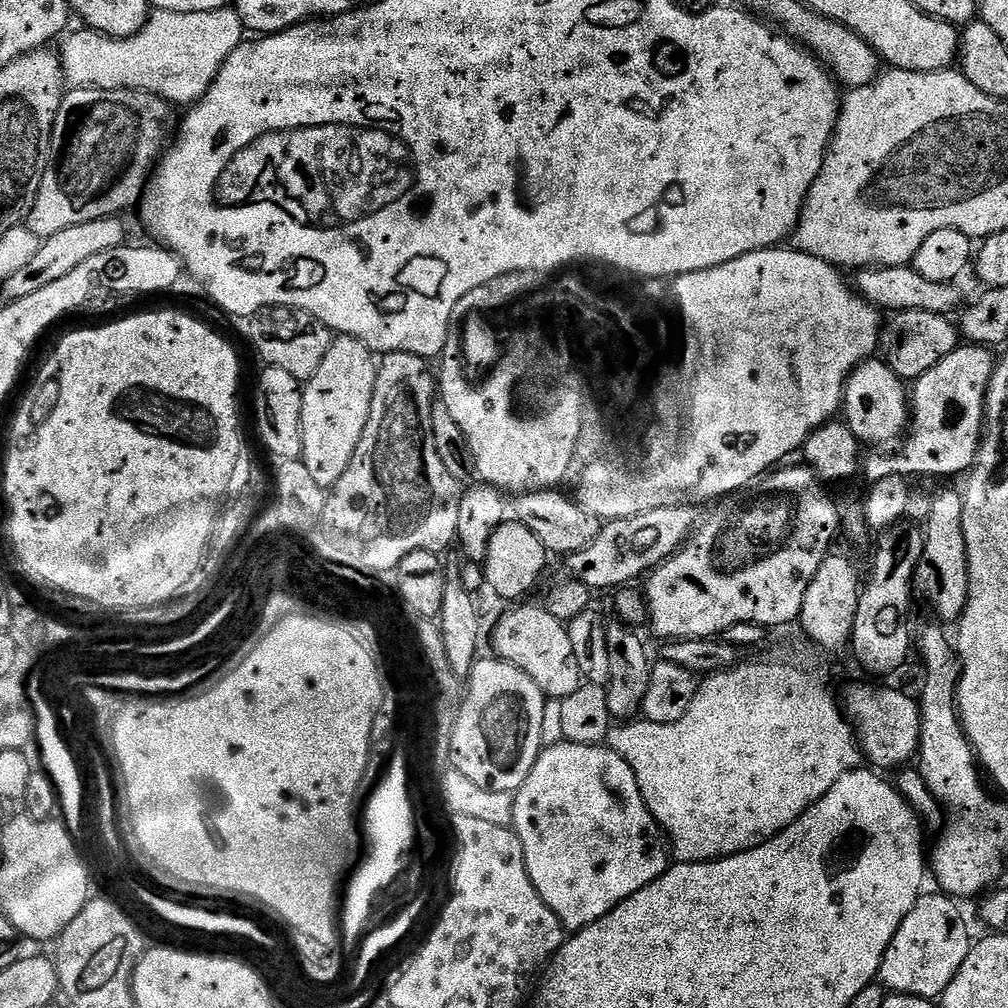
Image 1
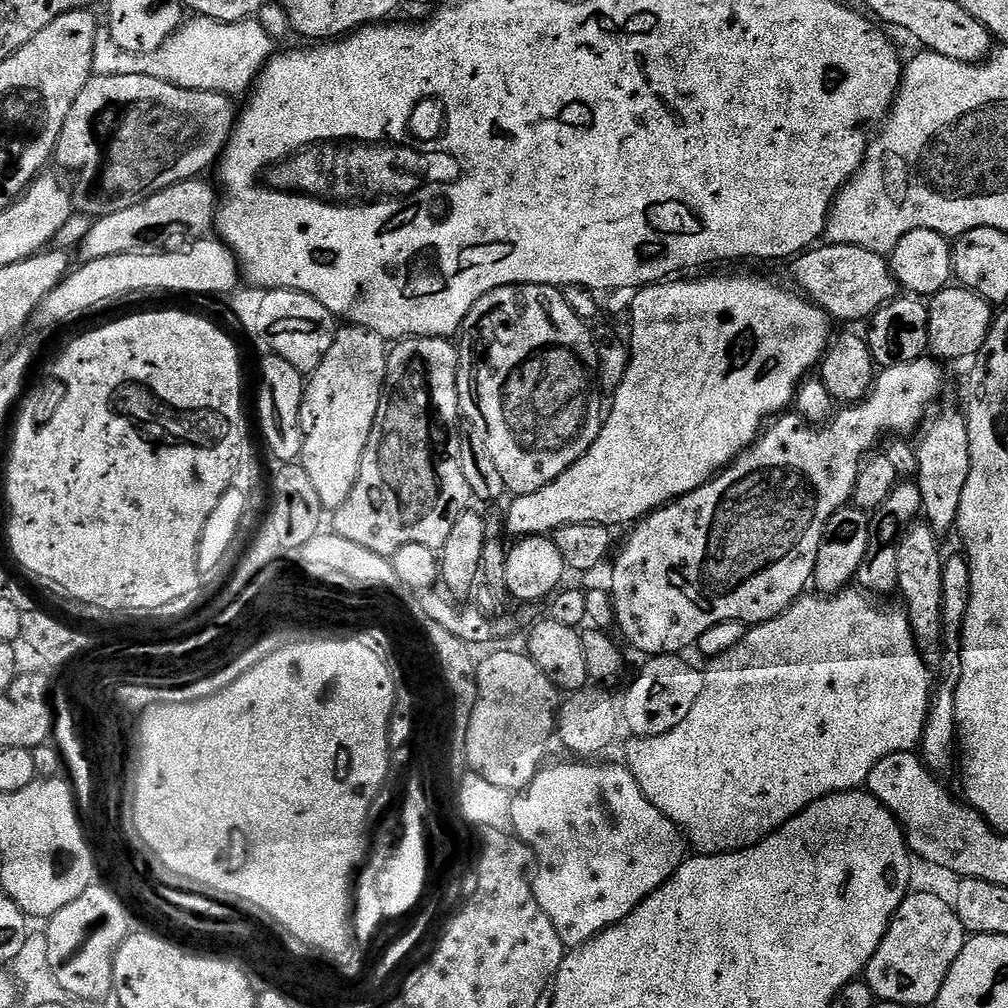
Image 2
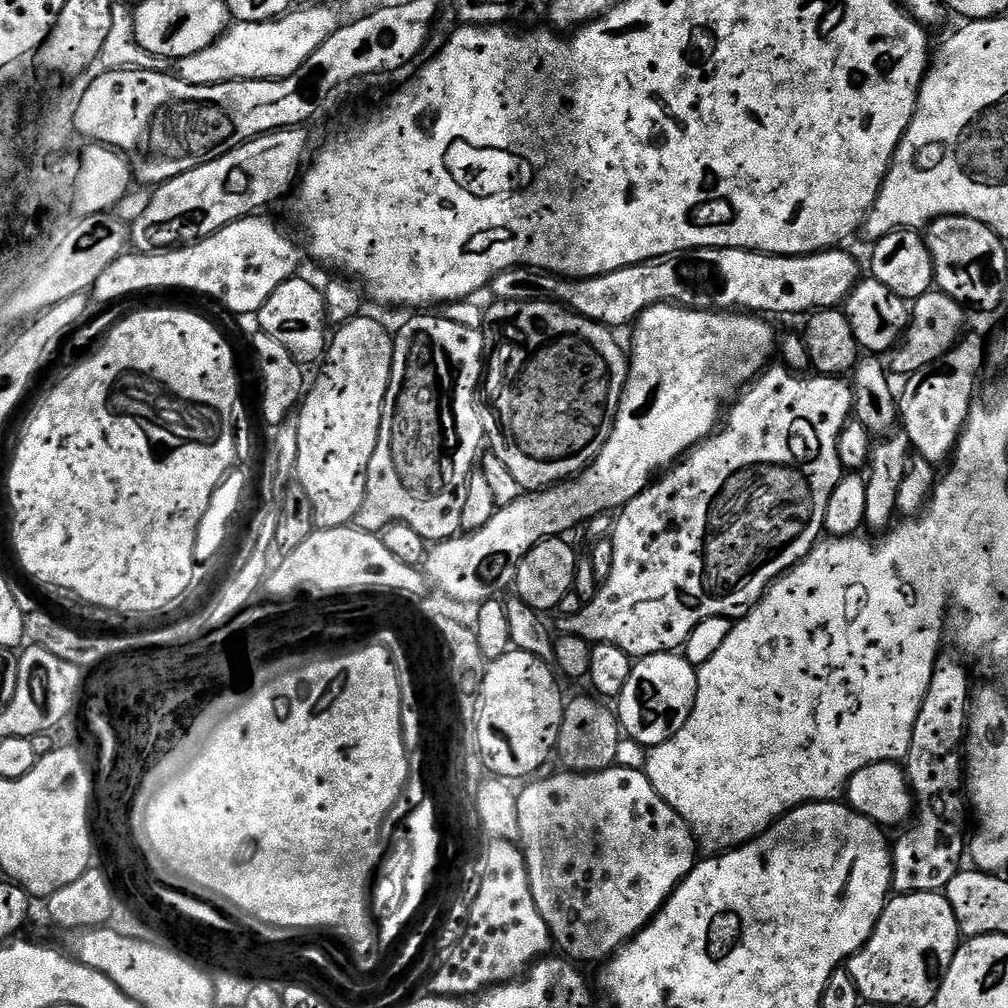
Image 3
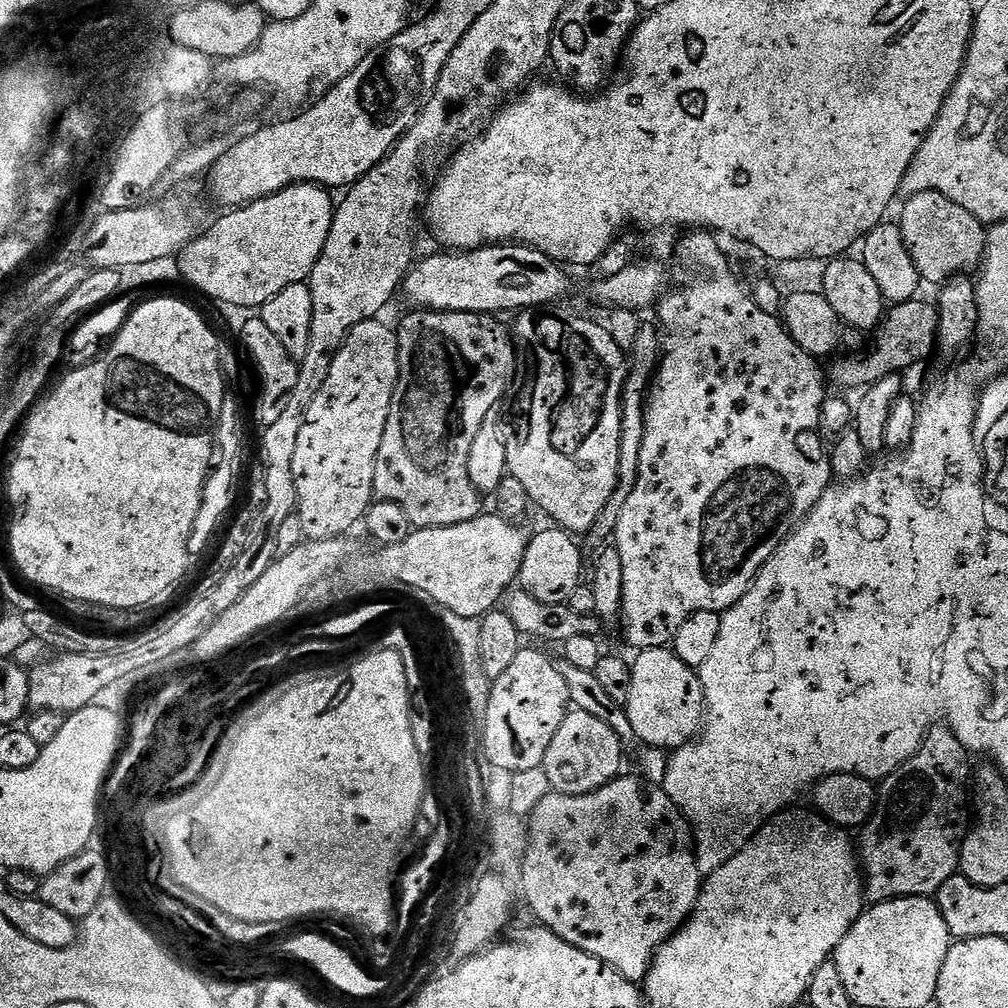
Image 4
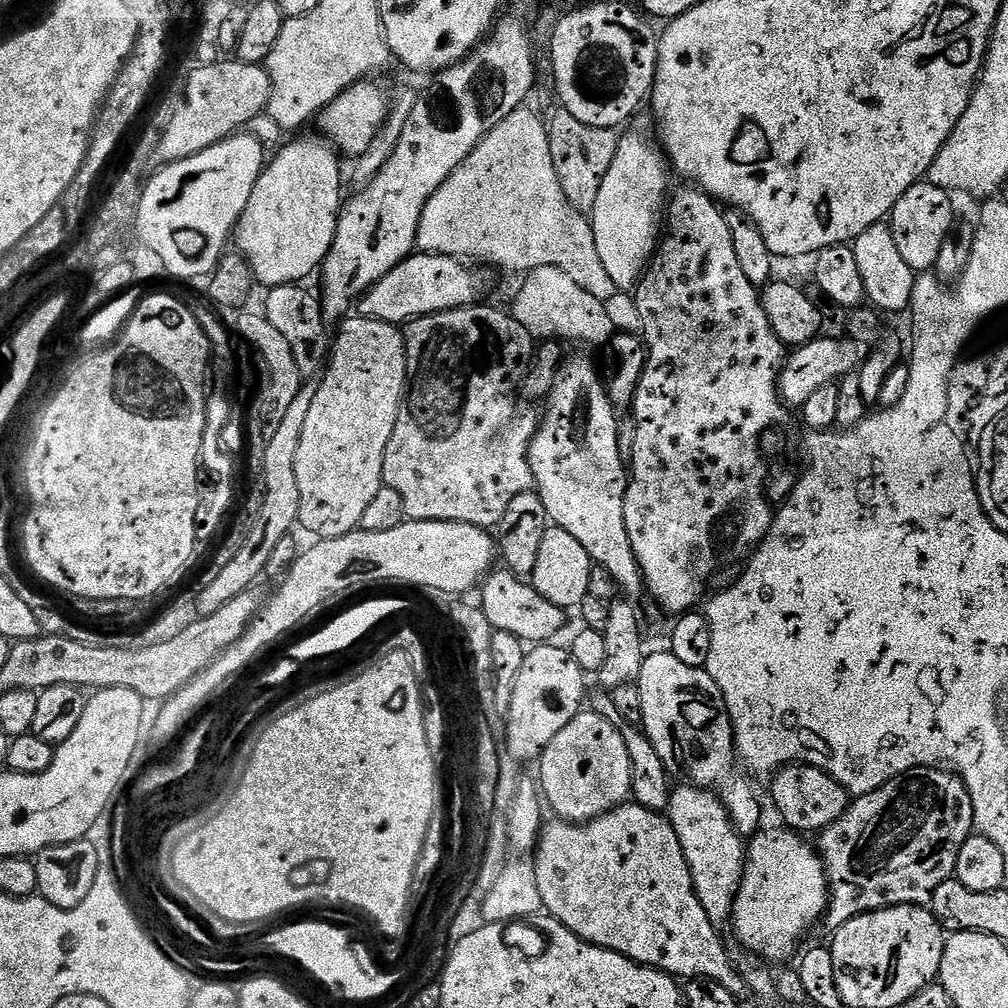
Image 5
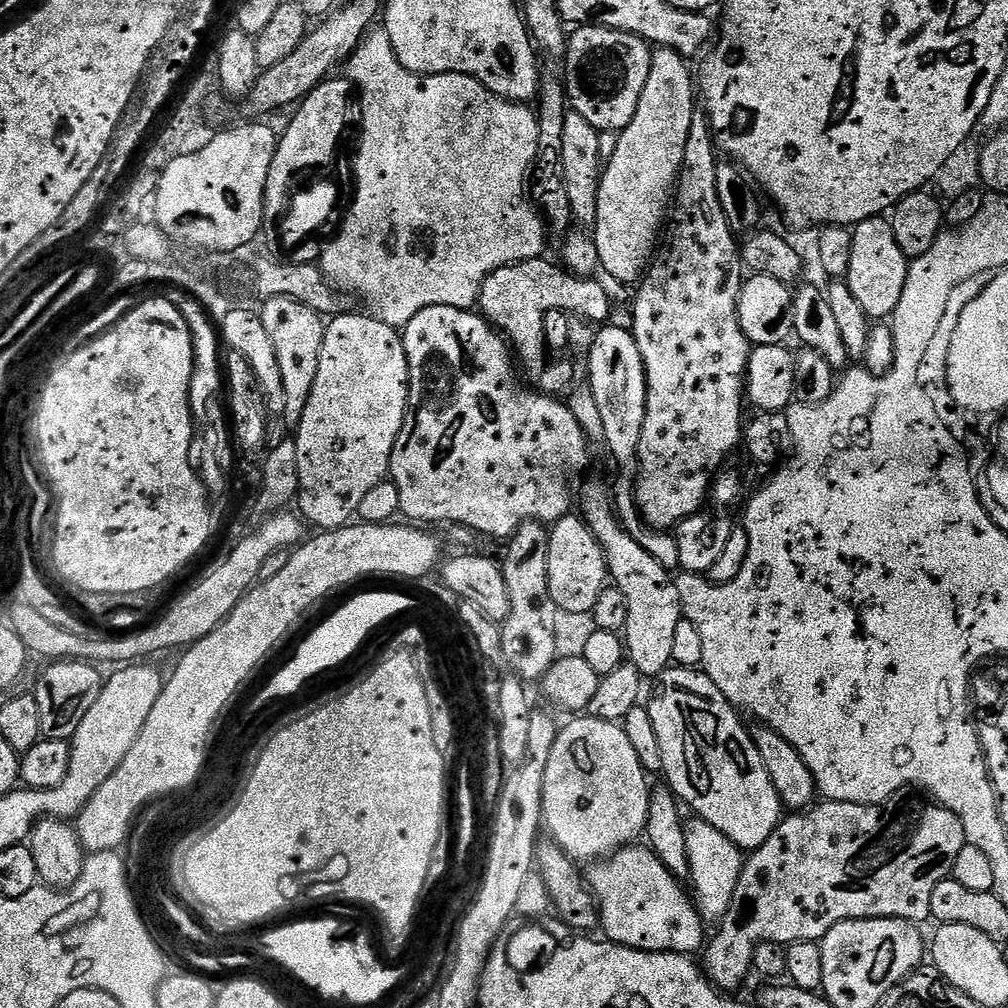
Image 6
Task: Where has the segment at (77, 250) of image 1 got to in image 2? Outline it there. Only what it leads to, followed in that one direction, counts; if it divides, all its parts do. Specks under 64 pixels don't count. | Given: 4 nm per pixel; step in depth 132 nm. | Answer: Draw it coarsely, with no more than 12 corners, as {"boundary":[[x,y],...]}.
{"boundary":[[183,180],[93,219],[79,259],[179,252],[214,228],[218,192]]}

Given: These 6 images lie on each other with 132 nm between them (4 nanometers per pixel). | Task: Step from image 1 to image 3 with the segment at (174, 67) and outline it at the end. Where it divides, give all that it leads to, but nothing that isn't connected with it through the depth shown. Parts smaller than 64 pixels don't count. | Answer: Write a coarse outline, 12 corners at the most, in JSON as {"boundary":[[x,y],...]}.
{"boundary":[[332,8],[233,23],[178,62],[206,86],[293,76],[340,28]]}

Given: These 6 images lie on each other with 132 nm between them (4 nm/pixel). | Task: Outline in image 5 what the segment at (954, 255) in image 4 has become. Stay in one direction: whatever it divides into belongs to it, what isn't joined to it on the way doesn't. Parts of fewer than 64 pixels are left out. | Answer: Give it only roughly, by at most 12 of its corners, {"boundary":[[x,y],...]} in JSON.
{"boundary":[[910,186],[890,227],[906,266],[928,274],[954,227],[949,191]]}

